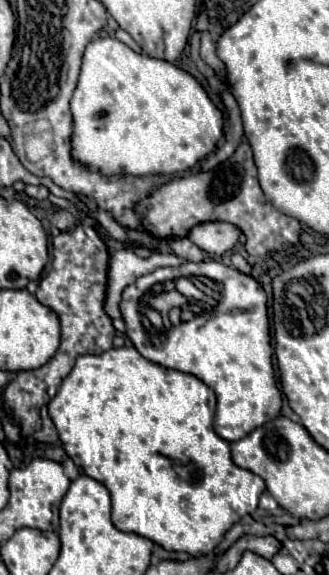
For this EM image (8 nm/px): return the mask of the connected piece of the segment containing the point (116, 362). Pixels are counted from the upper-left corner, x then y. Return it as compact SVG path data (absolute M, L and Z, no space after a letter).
M131 345L121 347L121 349L109 349L101 355L81 355L75 361L75 367L71 369L71 373L65 377L59 393L49 403L49 417L53 419L53 423L57 427L57 433L63 443L65 453L73 459L79 473L89 475L91 479L97 479L99 483L103 483L109 489L111 503L113 503L113 515L111 515L113 525L121 531L147 537L167 551L183 551L193 557L203 555L203 553L213 553L213 549L221 543L221 539L225 537L229 527L233 527L233 523L237 523L241 517L245 517L247 513L253 513L257 509L259 497L265 491L265 481L259 475L253 475L251 471L245 471L245 469L239 469L237 465L233 465L231 453L229 453L229 443L213 431L213 411L215 411L215 393L203 381L199 381L195 375L171 371L161 365L155 365L155 363L143 359Z

